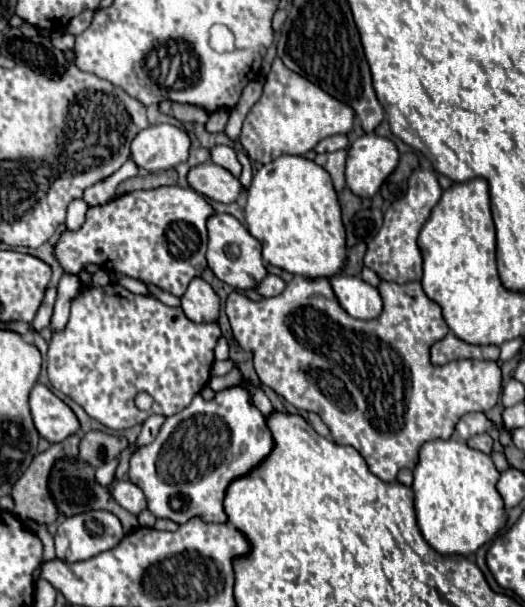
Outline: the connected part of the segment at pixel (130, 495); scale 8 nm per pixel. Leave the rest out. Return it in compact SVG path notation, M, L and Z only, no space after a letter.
M117 481L113 485L113 499L123 509L131 511L133 515L139 515L147 507L147 501L145 501L143 491L137 485L133 485L131 481Z

